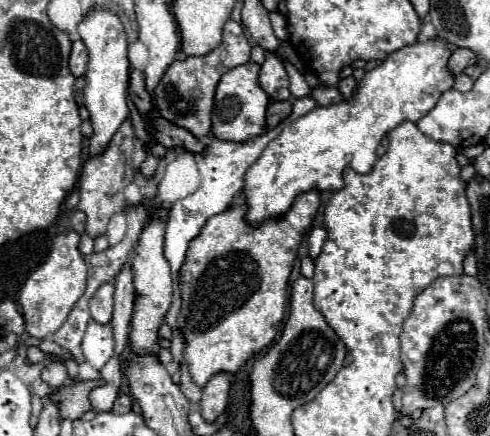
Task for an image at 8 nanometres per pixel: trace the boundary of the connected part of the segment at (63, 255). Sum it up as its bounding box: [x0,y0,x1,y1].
[19,231,87,339]

